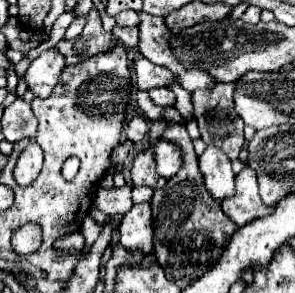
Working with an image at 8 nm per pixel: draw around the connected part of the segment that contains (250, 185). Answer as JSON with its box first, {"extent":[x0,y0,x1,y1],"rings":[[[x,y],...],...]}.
{"extent":[222,167,273,225],"rings":[[[244,167],[236,175],[236,195],[224,199],[222,211],[238,225],[250,223],[256,217],[264,217],[272,213],[273,207],[266,207],[258,195],[258,183],[256,173],[250,167]]]}

